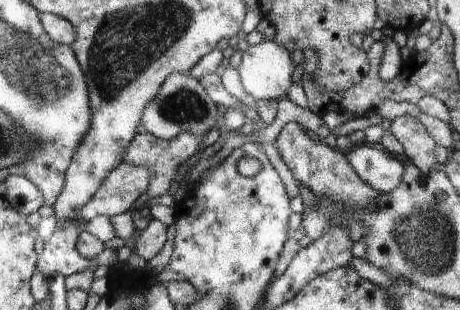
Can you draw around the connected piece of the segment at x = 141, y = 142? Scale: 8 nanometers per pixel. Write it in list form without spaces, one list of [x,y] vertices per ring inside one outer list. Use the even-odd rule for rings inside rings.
[[[146,131],[140,132],[136,135],[135,139],[131,142],[131,145],[127,147],[127,157],[125,161],[130,165],[142,165],[150,171],[150,181],[148,181],[147,194],[149,199],[158,197],[158,195],[164,195],[170,189],[172,182],[176,179],[179,172],[179,167],[183,165],[185,161],[191,159],[195,155],[199,155],[202,148],[200,147],[201,139],[190,135],[188,131],[179,133],[174,139],[160,139],[160,137],[154,137],[152,133]]]

